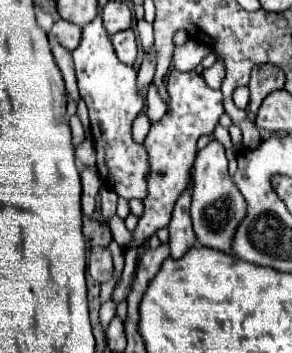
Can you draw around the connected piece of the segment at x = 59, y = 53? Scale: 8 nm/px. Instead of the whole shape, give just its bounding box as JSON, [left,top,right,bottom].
[51,45,79,103]

